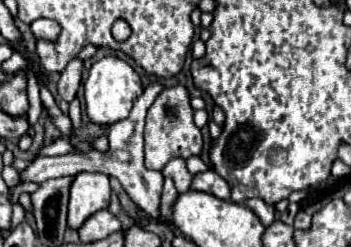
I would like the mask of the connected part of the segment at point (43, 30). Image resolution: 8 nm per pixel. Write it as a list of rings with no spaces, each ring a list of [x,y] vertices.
[[[39,18],[35,22],[31,22],[31,32],[35,36],[35,40],[47,40],[47,42],[55,42],[57,36],[61,34],[61,26],[55,20],[47,20],[47,18]]]

